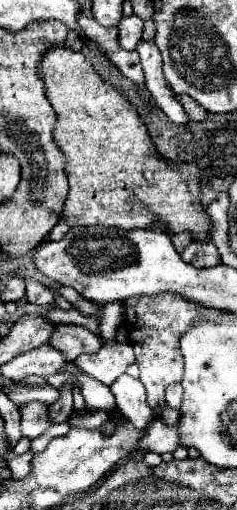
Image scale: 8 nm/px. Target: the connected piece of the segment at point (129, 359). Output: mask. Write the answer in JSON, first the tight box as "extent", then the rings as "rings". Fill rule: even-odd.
{"extent":[75,334,135,386],"rings":[[[115,334],[107,336],[103,348],[95,354],[79,356],[75,366],[87,376],[111,386],[121,374],[125,374],[127,366],[135,362],[135,354],[129,344],[121,344],[115,340]]]}

